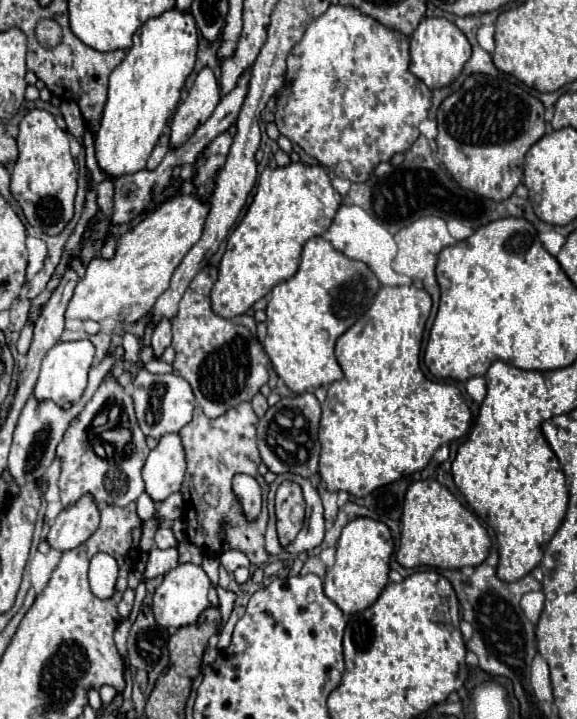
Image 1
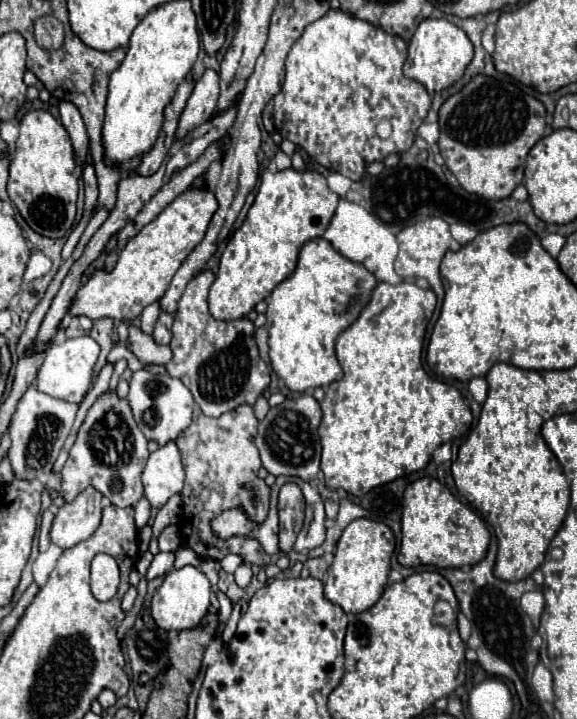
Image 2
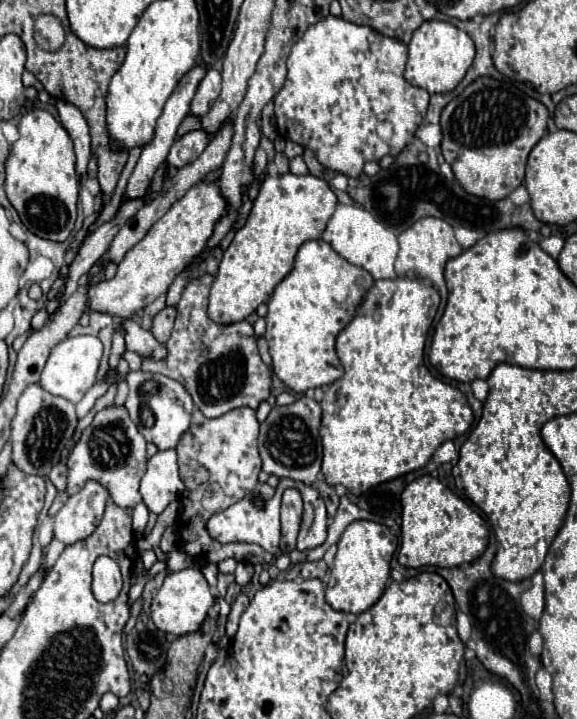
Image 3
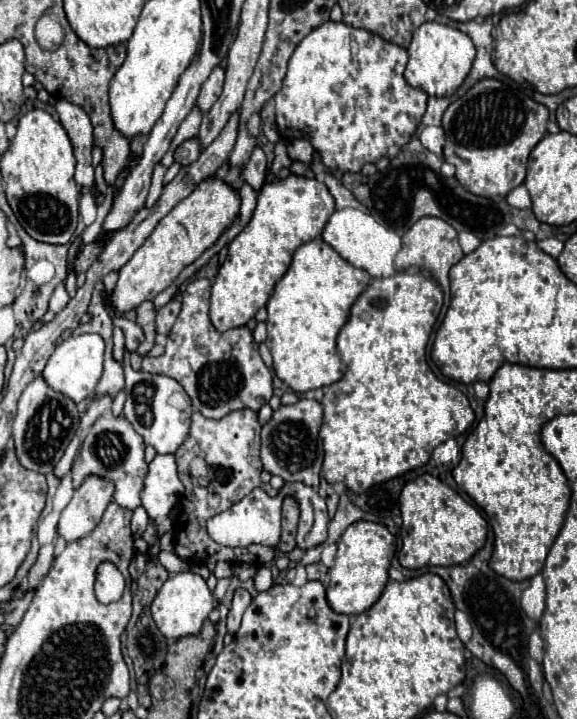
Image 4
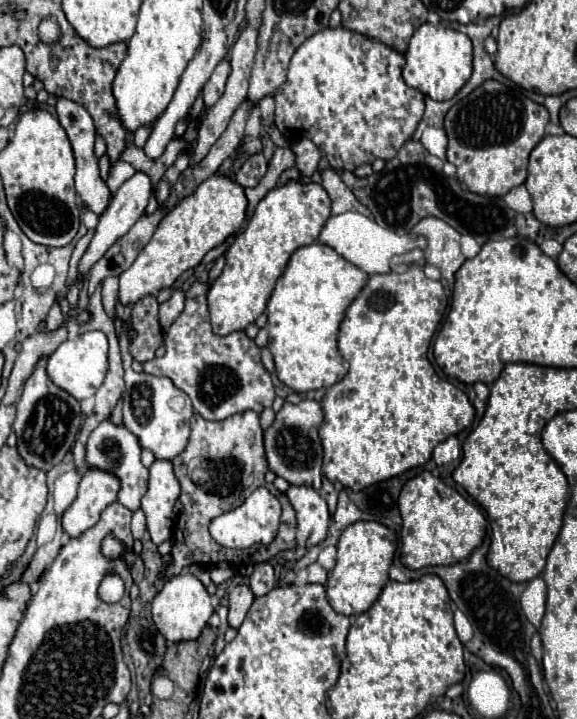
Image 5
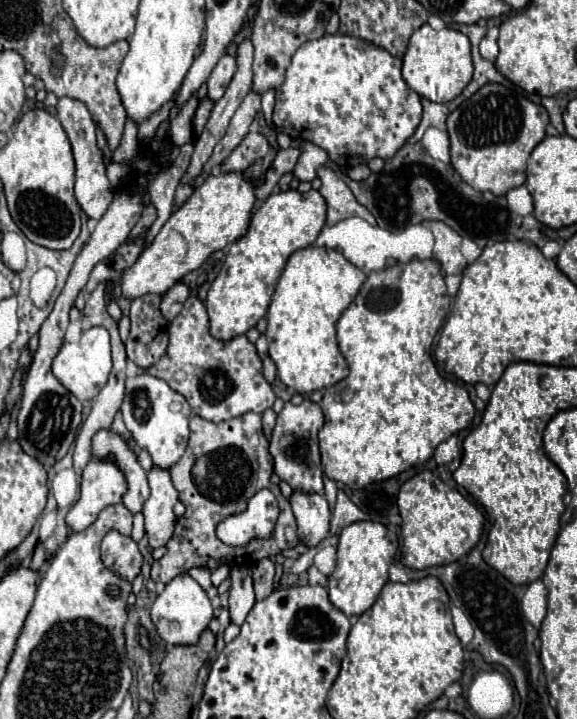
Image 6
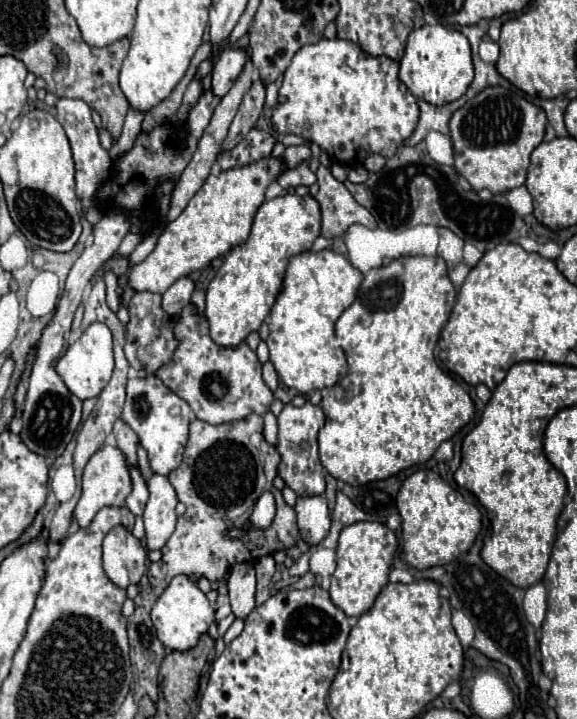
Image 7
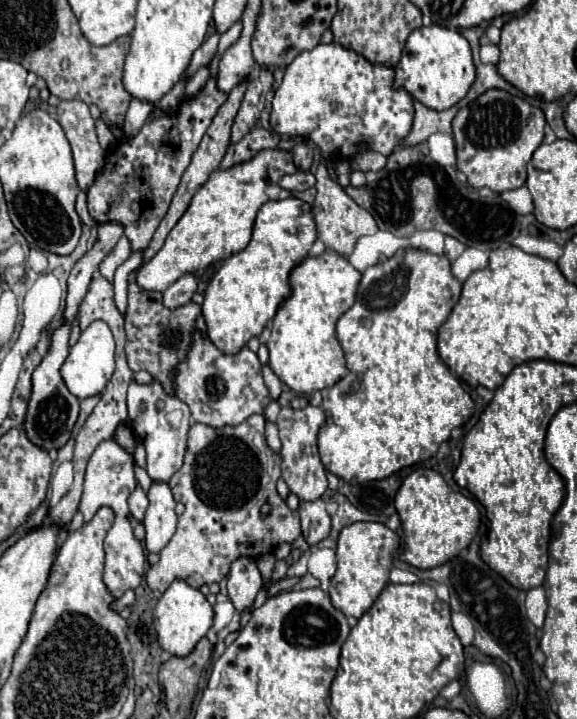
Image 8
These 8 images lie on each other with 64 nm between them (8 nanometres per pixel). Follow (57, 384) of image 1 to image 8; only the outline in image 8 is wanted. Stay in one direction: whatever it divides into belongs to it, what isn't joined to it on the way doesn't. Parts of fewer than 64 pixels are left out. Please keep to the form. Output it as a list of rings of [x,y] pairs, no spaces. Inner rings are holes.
[[[96,320],[92,322],[82,334],[80,334],[80,340],[70,348],[70,354],[62,366],[62,378],[68,386],[68,390],[76,396],[76,398],[90,398],[90,396],[96,396],[100,394],[112,372],[114,372],[114,338],[112,338],[112,332],[108,328],[108,324],[104,324],[102,320]]]

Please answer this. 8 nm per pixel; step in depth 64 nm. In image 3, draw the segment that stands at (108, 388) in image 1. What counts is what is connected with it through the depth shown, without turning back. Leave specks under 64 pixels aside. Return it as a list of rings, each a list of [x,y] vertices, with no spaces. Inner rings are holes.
[[[110,406],[94,416],[94,422],[82,432],[80,442],[72,450],[68,460],[68,486],[70,494],[76,494],[86,480],[98,480],[110,490],[110,498],[120,508],[134,508],[142,502],[138,486],[146,472],[146,440],[138,432],[124,408]]]

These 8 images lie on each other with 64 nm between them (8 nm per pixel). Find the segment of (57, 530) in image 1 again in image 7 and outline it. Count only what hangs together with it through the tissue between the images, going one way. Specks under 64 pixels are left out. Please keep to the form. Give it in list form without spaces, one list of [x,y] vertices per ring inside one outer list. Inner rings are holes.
[[[104,444],[86,464],[84,476],[82,476],[82,496],[74,508],[74,518],[78,518],[80,528],[86,528],[96,512],[102,506],[116,506],[122,508],[126,496],[132,492],[132,478],[130,478],[130,468],[126,462],[126,456],[120,448],[112,444]]]

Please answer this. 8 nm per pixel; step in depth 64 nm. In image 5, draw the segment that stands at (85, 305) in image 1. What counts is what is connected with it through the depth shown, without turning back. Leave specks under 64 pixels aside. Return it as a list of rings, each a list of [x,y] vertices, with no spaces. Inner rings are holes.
[[[214,174],[204,180],[192,196],[178,202],[158,224],[152,240],[138,254],[134,264],[120,274],[118,298],[122,304],[134,304],[144,296],[158,296],[158,292],[170,288],[186,270],[196,268],[206,252],[226,242],[228,236],[238,234],[246,222],[248,198],[244,186],[236,180]]]

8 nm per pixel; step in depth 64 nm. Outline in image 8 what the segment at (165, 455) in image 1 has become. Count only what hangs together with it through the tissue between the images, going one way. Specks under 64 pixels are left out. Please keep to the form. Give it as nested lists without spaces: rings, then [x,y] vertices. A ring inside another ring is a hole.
[[[152,482],[152,488],[148,490],[150,506],[144,516],[144,528],[146,528],[146,550],[148,552],[160,552],[170,538],[176,532],[176,512],[174,512],[174,498],[168,488],[168,484]]]

